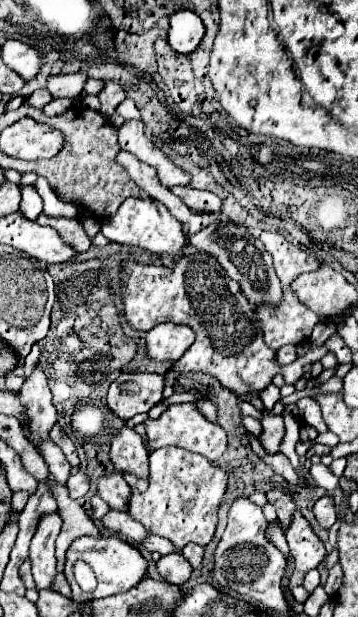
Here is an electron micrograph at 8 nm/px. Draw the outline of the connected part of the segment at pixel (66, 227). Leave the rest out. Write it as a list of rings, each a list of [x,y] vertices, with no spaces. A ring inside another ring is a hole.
[[[39,215],[37,217],[37,223],[43,223],[43,225],[51,225],[57,229],[57,233],[61,235],[61,239],[71,245],[77,253],[85,253],[89,247],[91,247],[91,239],[87,237],[81,221],[77,219],[53,219],[53,217],[47,217],[47,215]]]

